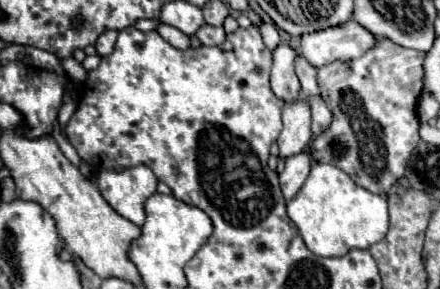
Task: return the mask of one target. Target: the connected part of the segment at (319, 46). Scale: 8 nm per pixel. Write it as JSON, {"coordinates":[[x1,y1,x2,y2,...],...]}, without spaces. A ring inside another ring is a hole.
{"coordinates":[[355,20,349,24,327,28,325,32,313,32,301,36,301,54,315,68,333,64,337,60,353,60,365,54,377,36,361,28]]}

